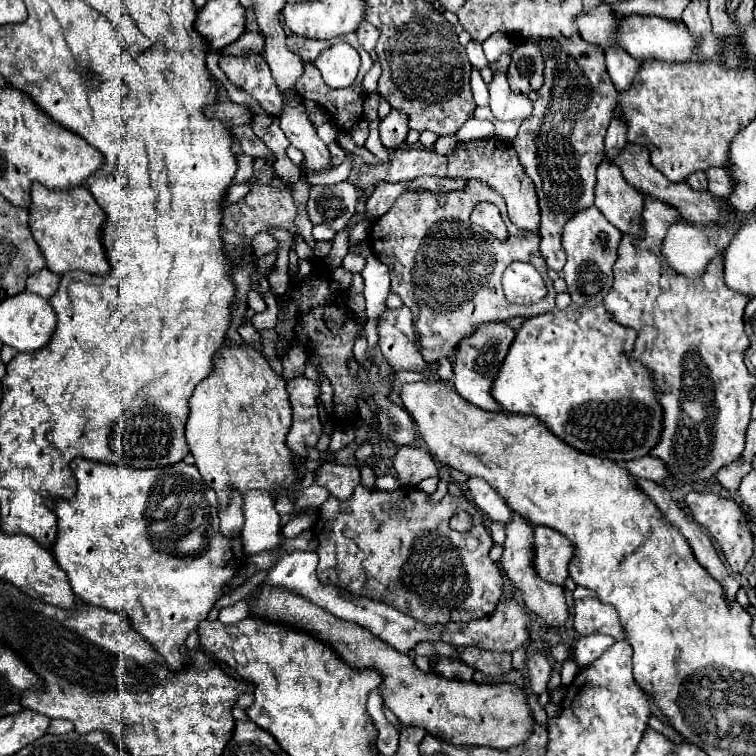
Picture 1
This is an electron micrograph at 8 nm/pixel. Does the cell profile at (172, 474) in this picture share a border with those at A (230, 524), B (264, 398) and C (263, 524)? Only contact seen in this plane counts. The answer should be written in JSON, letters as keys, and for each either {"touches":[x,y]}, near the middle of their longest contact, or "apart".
{"A":{"touches":[225,536]},"B":{"touches":[206,482]},"C":{"touches":[242,548]}}

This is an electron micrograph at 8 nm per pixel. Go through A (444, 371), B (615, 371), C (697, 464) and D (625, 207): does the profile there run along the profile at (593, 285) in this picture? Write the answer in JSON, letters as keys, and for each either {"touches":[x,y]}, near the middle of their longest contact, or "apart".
{"A":"apart","B":{"touches":[587,305]},"C":{"touches":[613,281]},"D":{"touches":[607,219]}}

